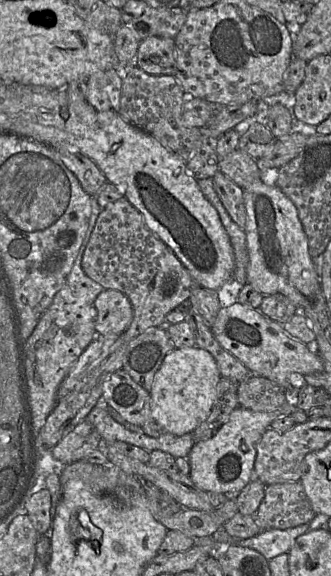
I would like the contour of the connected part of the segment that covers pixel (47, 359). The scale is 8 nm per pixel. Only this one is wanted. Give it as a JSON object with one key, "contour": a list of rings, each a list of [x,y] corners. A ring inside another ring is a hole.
{"contour":[[[92,196],[89,225],[72,270],[63,287],[55,295],[52,304],[40,318],[31,336],[26,339],[28,378],[26,402],[31,411],[35,438],[39,436],[48,416],[57,404],[57,394],[61,383],[96,337],[97,310],[95,300],[105,288],[86,275],[82,268],[82,260],[102,209],[96,198]]]}

